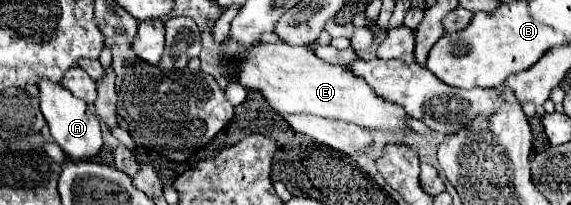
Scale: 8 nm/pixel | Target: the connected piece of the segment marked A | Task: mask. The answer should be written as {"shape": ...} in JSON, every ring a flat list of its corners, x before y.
{"shape":[[38,80,36,86,40,92,40,108,50,126,50,134,64,150,64,154,70,156,70,160,74,162,96,156,102,148,102,134,100,134,100,122,94,110,84,100,72,96,70,90,66,90,62,84,54,84,50,80]]}

